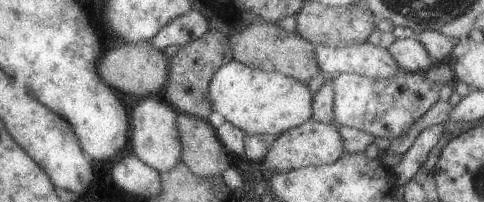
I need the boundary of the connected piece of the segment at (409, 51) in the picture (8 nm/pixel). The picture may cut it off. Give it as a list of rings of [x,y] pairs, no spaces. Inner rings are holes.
[[[415,37],[395,40],[388,50],[404,72],[425,74],[436,66],[426,47]]]

